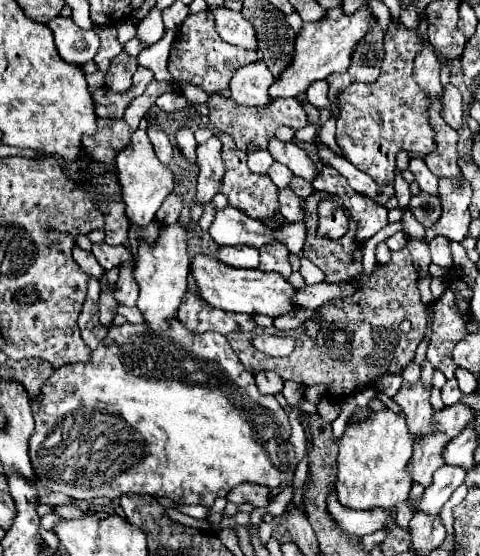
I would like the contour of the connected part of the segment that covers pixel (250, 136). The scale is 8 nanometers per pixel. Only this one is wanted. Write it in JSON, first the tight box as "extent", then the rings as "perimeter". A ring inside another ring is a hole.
{"extent":[207,93,307,153],"perimeter":[[[213,93],[211,99],[207,101],[209,105],[209,119],[211,123],[233,137],[235,145],[245,151],[245,153],[253,153],[253,151],[261,151],[261,149],[267,149],[267,143],[269,139],[275,135],[277,127],[281,125],[287,125],[287,127],[293,127],[295,131],[305,127],[307,125],[307,117],[305,117],[305,111],[303,107],[299,105],[297,99],[275,99],[273,105],[269,105],[267,109],[247,109],[243,105],[237,105],[235,101],[231,99],[223,99],[219,93]]]}

